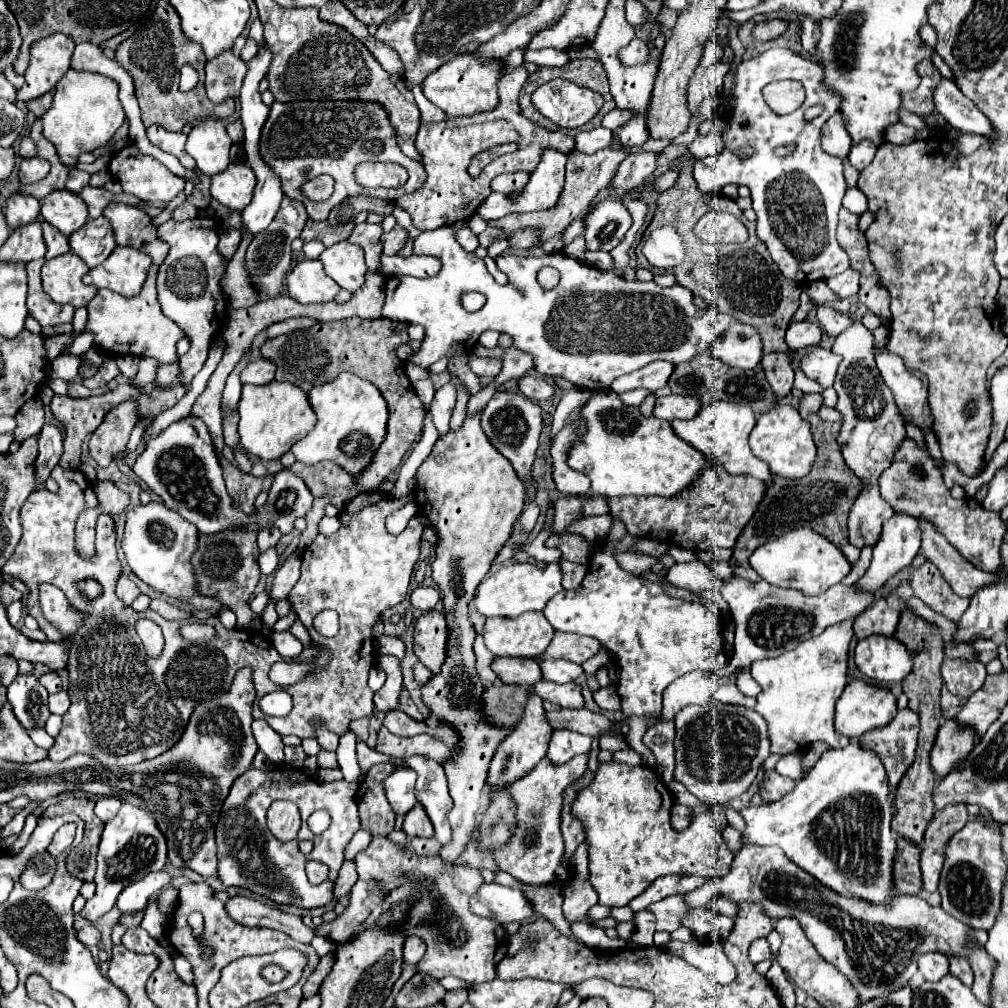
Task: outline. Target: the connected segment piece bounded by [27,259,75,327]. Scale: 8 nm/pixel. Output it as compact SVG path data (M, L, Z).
M45 259L27 263L27 277L29 277L27 309L29 309L29 315L33 319L37 319L41 327L71 323L75 307L59 305L43 291L43 285L41 285L41 267L43 267L43 263L45 263Z

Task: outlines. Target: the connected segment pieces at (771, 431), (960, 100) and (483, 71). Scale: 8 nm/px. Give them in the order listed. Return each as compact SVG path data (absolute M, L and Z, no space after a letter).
M777 403L773 409L763 413L749 435L749 445L753 455L765 461L773 475L787 479L801 479L811 473L817 449L809 431L809 423L799 415L799 411L791 405Z
M941 77L939 85L933 89L933 103L951 127L967 133L989 135L989 119L985 119L985 115L973 103L969 103L965 95L961 95L959 87L951 79Z
M471 53L457 55L453 61L441 65L437 71L425 77L423 81L423 93L425 97L439 107L447 117L469 117L475 113L491 111L497 107L497 79L501 79L501 63L493 61L491 63L479 63Z

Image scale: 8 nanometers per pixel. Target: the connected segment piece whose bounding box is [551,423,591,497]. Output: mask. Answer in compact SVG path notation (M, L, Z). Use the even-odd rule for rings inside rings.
M567 423L553 441L553 447L551 447L553 481L561 495L585 497L589 495L589 489L591 489L589 477L573 471L571 467L565 467L565 447L573 443L573 435L577 435L577 423Z

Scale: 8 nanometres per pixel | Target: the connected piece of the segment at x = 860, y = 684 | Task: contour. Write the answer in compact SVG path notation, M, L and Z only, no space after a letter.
M851 681L835 703L835 727L849 739L889 725L895 715L897 705L893 693L867 685L865 681Z

